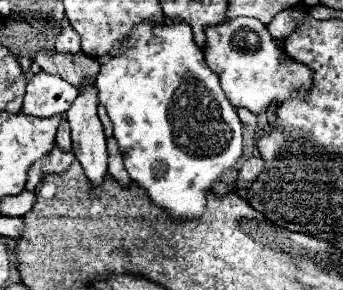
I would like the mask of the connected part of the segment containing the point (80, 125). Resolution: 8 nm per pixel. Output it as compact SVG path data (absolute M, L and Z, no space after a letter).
M95 86L83 88L71 108L65 112L71 124L73 154L85 170L85 176L93 186L101 186L107 176L107 148L103 126L97 116Z

